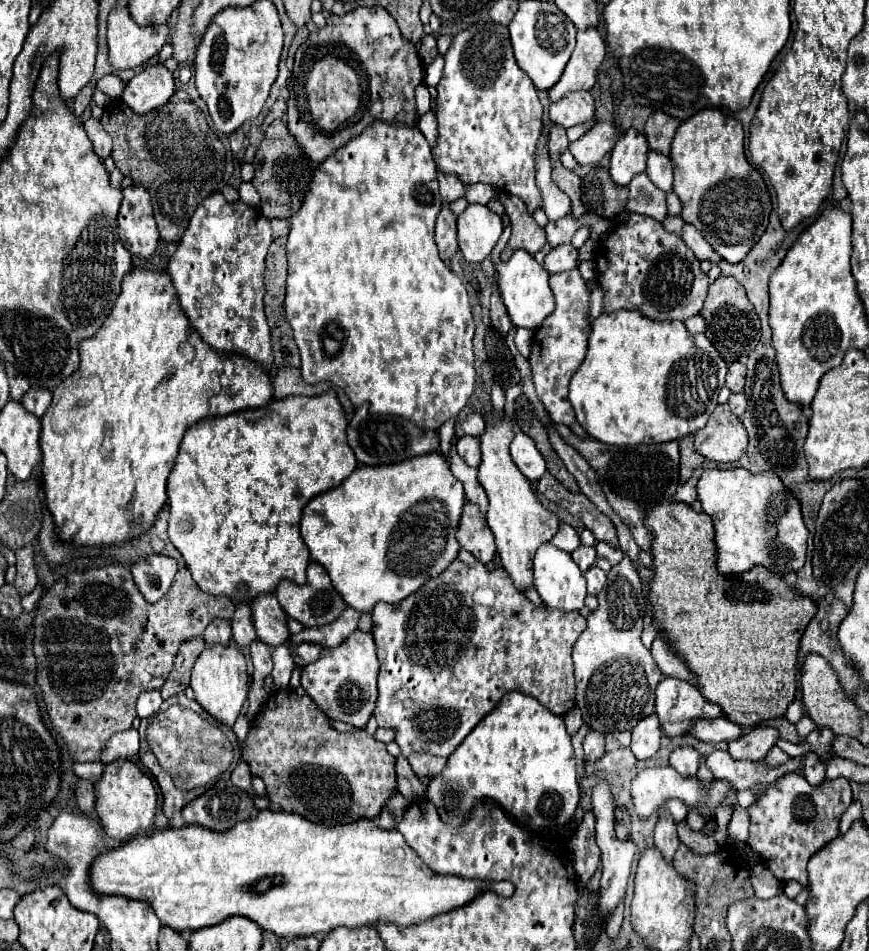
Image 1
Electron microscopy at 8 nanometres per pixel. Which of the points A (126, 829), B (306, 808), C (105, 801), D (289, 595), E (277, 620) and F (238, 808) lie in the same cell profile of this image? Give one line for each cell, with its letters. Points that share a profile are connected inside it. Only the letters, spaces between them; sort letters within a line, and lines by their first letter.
A C
B
D
E
F

